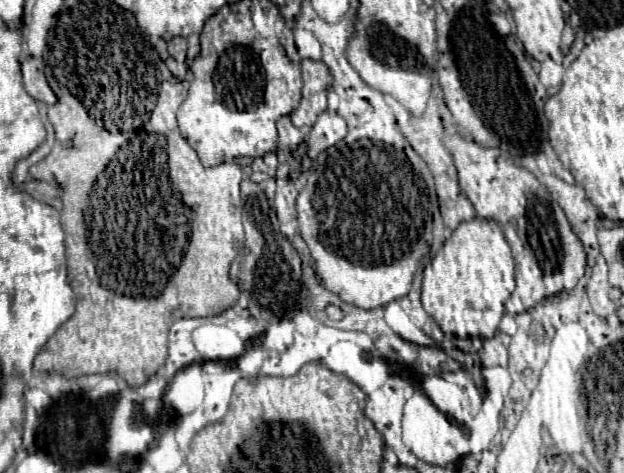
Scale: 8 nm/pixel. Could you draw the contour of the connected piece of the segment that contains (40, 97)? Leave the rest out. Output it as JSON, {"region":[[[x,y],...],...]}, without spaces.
{"region":[[[29,57],[21,63],[21,71],[23,71],[23,85],[25,85],[25,91],[37,99],[37,101],[43,101],[47,105],[55,105],[57,103],[57,97],[55,93],[51,91],[51,87],[47,85],[47,79],[43,75],[43,59],[37,59],[37,57]]]}

